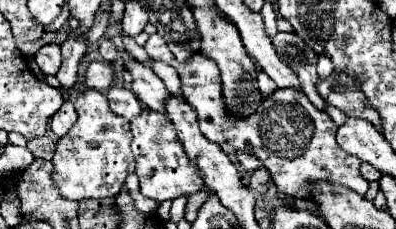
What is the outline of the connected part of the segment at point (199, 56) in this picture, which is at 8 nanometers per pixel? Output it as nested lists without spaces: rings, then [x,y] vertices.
[[[157,33],[149,37],[149,41],[145,43],[145,51],[149,53],[151,59],[163,61],[163,63],[167,63],[167,65],[177,69],[179,79],[181,79],[183,95],[185,95],[187,103],[197,111],[201,133],[207,135],[209,141],[217,143],[229,155],[235,153],[235,149],[239,149],[239,151],[247,151],[247,153],[253,153],[255,157],[259,157],[263,161],[263,165],[267,165],[267,171],[271,173],[271,177],[273,177],[273,181],[275,181],[275,185],[277,185],[277,189],[281,193],[285,193],[289,197],[309,199],[311,197],[311,185],[315,185],[315,183],[333,183],[333,185],[349,187],[349,189],[353,189],[359,195],[365,195],[365,191],[369,187],[369,181],[363,179],[361,173],[359,173],[359,165],[361,165],[359,157],[351,157],[351,155],[343,153],[343,149],[339,149],[339,145],[335,141],[337,125],[333,123],[333,119],[325,111],[317,109],[307,99],[307,95],[303,91],[297,91],[297,89],[277,89],[269,97],[263,97],[259,101],[259,107],[255,109],[255,113],[249,115],[247,119],[233,117],[233,115],[227,113],[223,91],[221,91],[221,75],[219,75],[217,63],[213,59],[205,57],[203,53],[193,53],[185,63],[179,63],[173,57],[173,53],[169,51],[167,43],[163,41],[163,37],[159,37]]]

